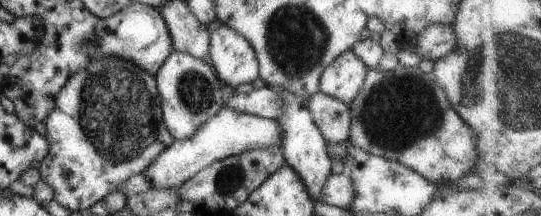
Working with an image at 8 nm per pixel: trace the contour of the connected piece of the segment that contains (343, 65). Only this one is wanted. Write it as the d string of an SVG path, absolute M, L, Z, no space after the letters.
M351 49L341 52L320 74L318 91L345 105L352 102L363 83L367 66Z

